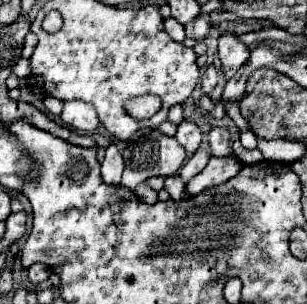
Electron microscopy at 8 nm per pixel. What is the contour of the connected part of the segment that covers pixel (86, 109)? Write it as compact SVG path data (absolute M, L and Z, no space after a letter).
M68 101L68 103L64 103L64 111L62 111L60 119L66 125L70 125L72 129L78 129L78 131L94 131L100 125L92 105L84 103L84 101Z

